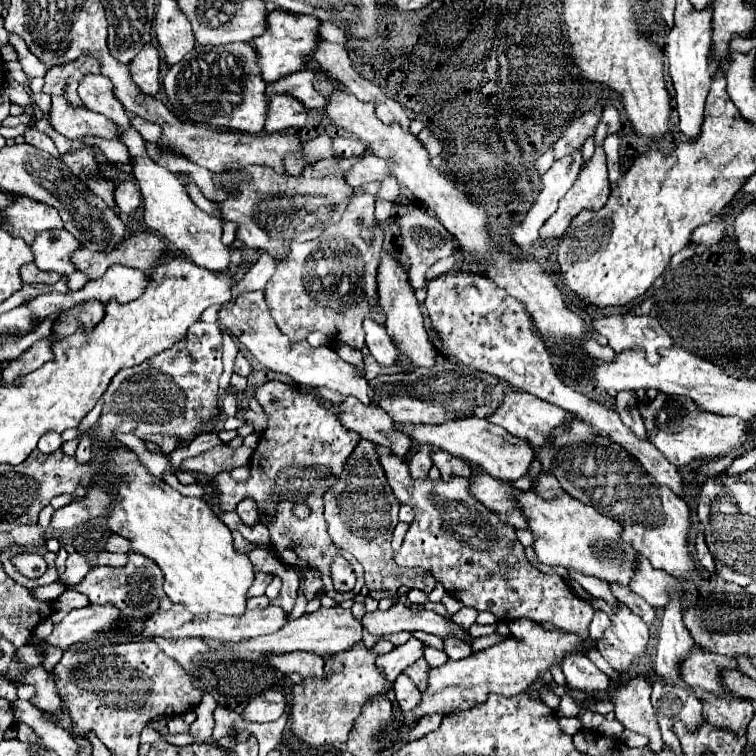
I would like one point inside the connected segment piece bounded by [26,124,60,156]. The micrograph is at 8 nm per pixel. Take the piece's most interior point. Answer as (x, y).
(39, 139)

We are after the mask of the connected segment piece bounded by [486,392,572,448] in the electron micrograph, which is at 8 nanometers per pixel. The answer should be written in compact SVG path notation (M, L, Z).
M508 392L506 398L502 398L502 406L498 406L498 410L494 410L494 414L486 416L488 422L502 426L504 430L508 430L512 436L518 436L522 440L534 442L534 448L540 448L544 444L544 440L548 438L550 430L556 426L568 426L568 422L572 420L572 414L566 410L560 410L554 404L548 404L528 392Z

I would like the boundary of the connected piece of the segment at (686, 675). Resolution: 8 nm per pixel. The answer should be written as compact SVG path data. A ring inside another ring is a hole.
M690 650L682 662L682 680L692 688L702 688L712 694L724 694L724 686L720 684L720 668L736 668L736 660L718 654L704 654L700 650Z

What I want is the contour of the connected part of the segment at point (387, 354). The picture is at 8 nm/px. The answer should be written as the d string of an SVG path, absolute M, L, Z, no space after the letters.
M364 318L364 332L366 332L366 346L370 350L370 354L374 356L374 360L380 366L392 366L398 358L398 350L392 344L390 336L386 334L386 328L372 320L372 318Z

